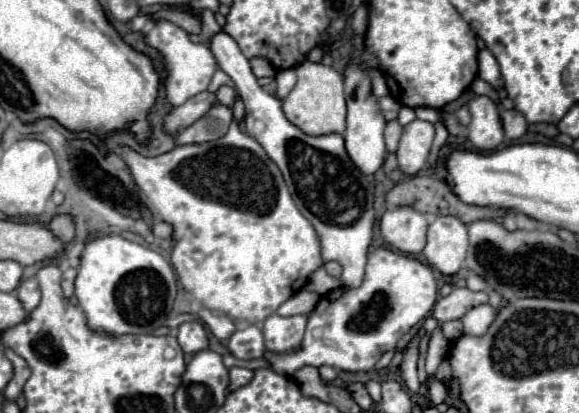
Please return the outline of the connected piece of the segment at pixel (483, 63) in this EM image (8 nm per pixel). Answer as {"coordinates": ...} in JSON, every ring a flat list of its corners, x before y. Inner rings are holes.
{"coordinates":[[480,49,478,53,478,77,484,79,486,83,490,83,494,89,502,87,502,75,500,75,500,67,494,59,494,55,488,49]]}

